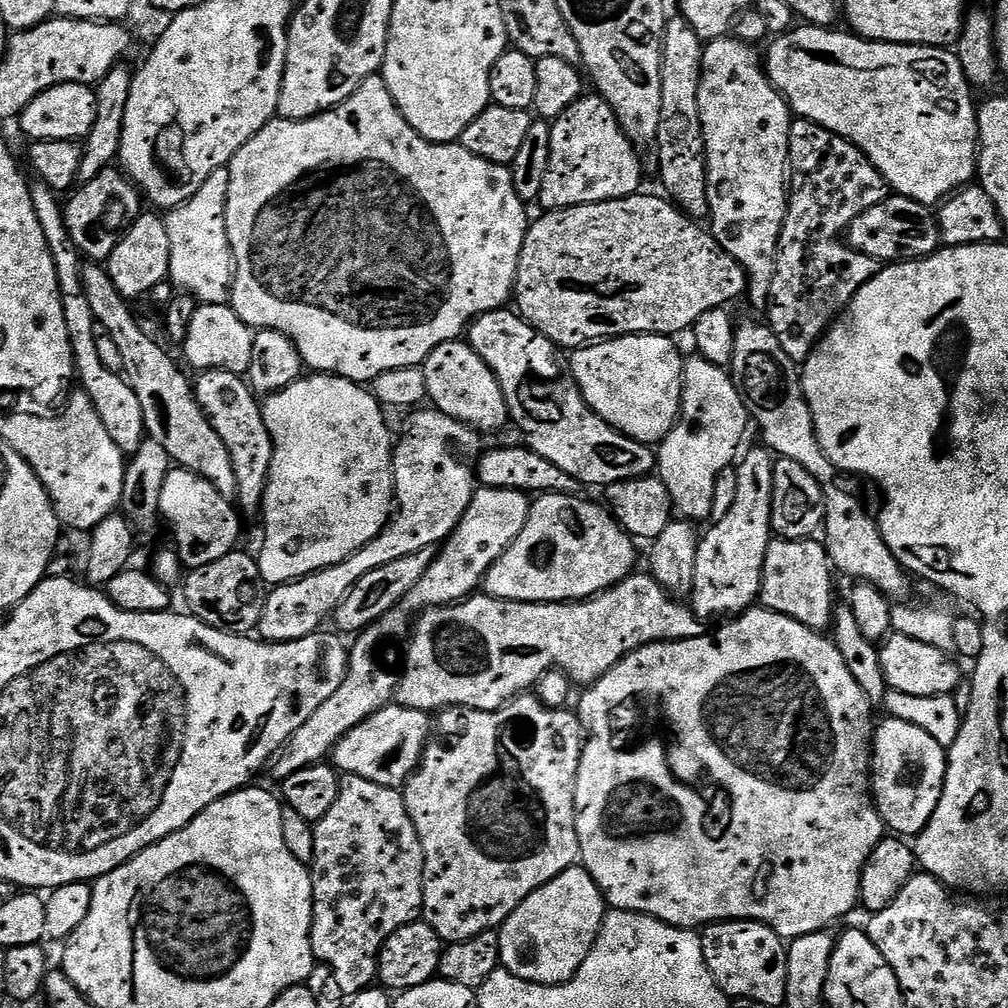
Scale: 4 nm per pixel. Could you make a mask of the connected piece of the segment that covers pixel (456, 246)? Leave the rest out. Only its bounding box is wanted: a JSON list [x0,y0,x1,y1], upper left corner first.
[226,75,530,386]

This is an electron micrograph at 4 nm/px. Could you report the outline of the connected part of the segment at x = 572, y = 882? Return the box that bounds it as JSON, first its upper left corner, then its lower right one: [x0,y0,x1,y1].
[498,866,606,984]

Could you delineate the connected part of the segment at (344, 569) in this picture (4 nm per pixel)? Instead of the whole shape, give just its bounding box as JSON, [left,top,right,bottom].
[259,406,482,644]

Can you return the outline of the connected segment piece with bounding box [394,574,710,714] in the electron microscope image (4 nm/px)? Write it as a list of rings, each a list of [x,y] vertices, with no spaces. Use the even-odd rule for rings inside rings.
[[[651,574],[643,575],[628,576],[620,584],[588,600],[563,604],[524,604],[520,600],[499,600],[497,596],[473,594],[459,604],[429,608],[419,613],[406,644],[406,659],[396,685],[395,703],[429,714],[439,713],[446,708],[493,712],[517,696],[535,689],[542,674],[553,669],[564,672],[577,685],[591,686],[601,680],[622,657],[645,648],[647,644],[709,635],[709,625],[699,620],[687,603],[669,596]]]

